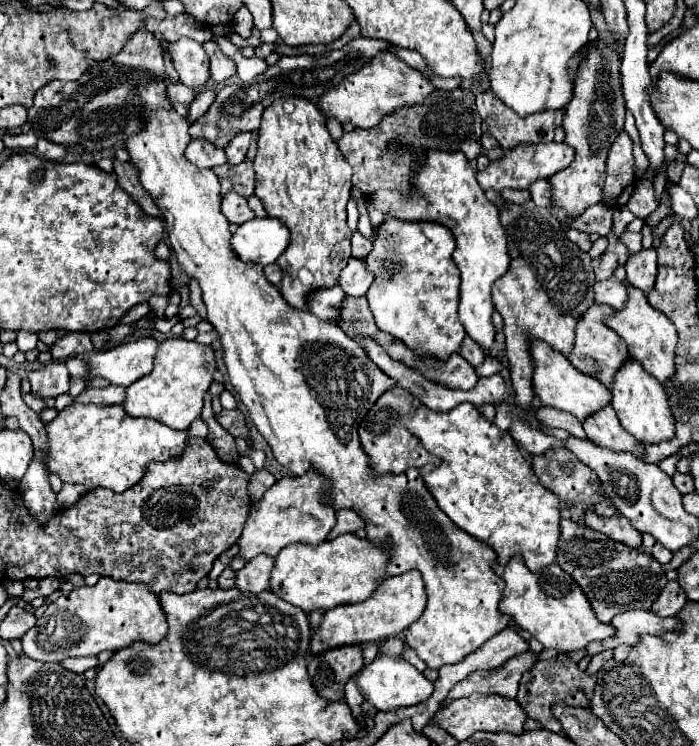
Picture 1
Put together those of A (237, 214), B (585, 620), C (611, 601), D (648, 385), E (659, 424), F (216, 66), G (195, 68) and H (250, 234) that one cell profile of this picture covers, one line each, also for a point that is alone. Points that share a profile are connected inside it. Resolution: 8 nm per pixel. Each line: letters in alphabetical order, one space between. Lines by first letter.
A
B
C
D E
F
G
H

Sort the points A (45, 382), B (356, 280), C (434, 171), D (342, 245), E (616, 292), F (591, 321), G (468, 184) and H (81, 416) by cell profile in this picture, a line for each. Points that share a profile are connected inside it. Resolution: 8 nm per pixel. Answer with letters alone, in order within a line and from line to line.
A
B
C G
D
E
F
H

